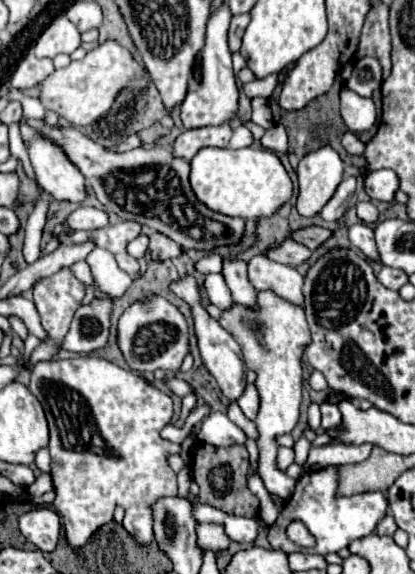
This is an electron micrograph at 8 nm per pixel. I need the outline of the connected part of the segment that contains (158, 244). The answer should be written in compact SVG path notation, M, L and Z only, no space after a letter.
M154 232L150 236L150 252L154 258L158 260L166 260L166 258L176 258L182 254L182 248L178 244L174 244L174 240L170 240L168 236L162 236L160 232Z

